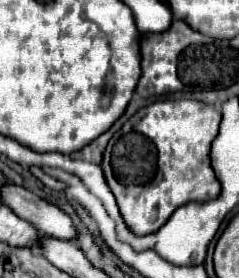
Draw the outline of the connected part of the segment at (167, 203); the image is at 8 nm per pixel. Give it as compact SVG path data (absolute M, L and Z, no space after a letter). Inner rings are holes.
M164 100L154 102L140 108L120 132L112 136L104 154L104 174L110 182L110 190L114 190L118 208L122 210L124 222L138 234L152 234L156 232L176 208L198 200L214 200L220 194L220 182L210 166L210 146L218 136L222 114L214 110L206 102L198 100Z

